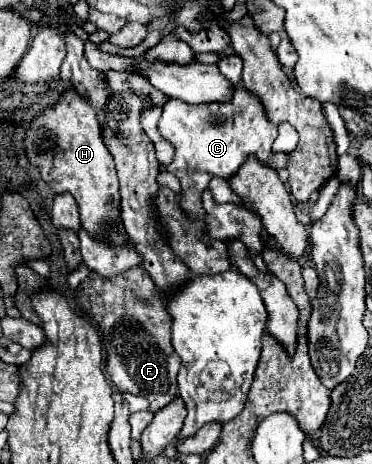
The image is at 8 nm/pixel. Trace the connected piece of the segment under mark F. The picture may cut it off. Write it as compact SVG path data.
M131 267L111 279L89 277L77 293L77 309L97 323L103 345L107 347L109 381L121 393L135 393L149 401L149 411L159 411L177 399L179 355L171 345L171 323L159 289L143 269Z

